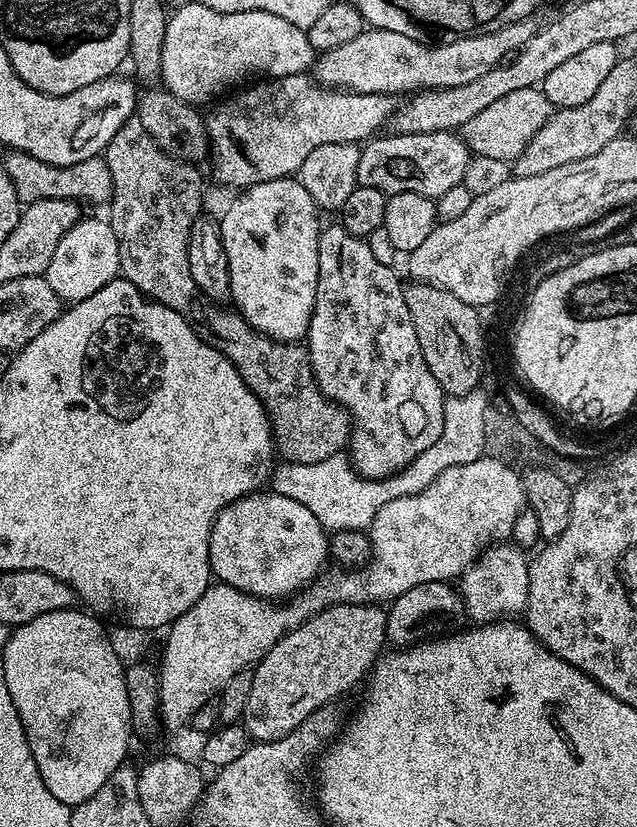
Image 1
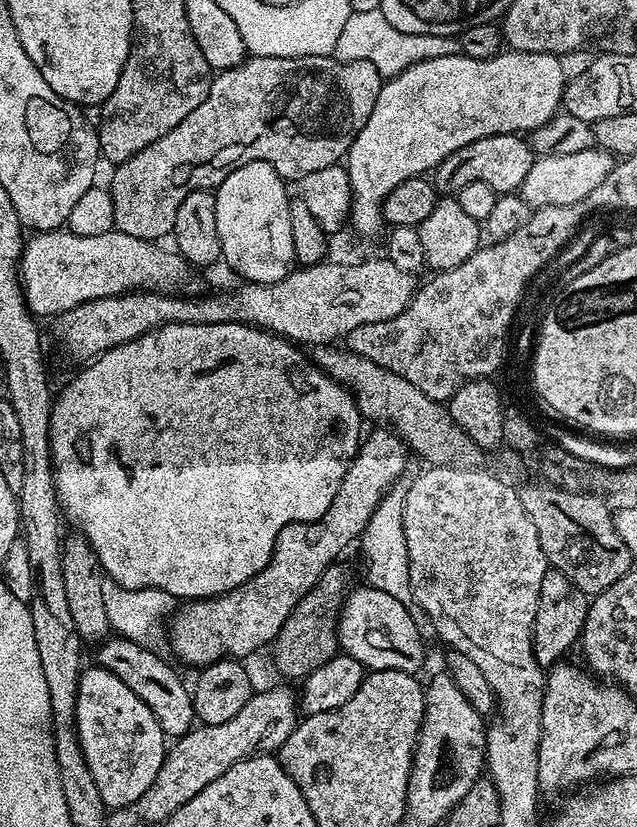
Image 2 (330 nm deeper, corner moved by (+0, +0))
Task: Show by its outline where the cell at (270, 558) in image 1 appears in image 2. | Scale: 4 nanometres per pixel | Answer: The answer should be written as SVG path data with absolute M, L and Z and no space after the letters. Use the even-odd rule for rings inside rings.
M371 585L351 589L340 609L336 634L341 651L367 671L396 669L415 675L424 660L425 641L418 634L409 610L393 596Z

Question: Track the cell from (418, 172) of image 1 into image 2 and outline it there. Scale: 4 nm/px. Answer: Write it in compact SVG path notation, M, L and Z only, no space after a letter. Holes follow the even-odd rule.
M523 135L483 136L454 151L434 170L437 193L455 194L470 182L490 182L498 194L515 193L530 174L532 145Z

